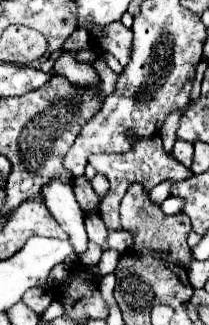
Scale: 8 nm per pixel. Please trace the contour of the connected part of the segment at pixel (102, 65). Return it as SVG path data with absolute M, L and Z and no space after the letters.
M98 58L93 63L94 68L98 72L101 80L101 90L105 95L108 95L114 91L118 75L107 65L107 63Z

